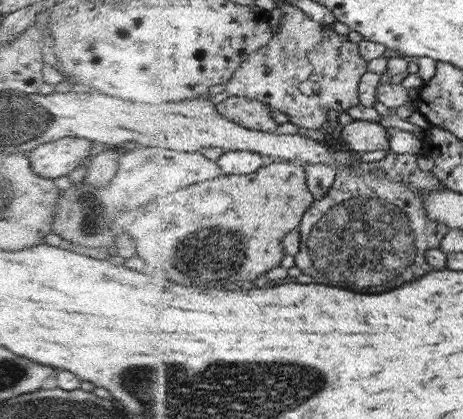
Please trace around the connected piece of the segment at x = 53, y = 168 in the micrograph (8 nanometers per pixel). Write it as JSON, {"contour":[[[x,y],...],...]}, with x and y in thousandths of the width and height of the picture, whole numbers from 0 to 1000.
{"contour":[[[166,325],[110,337],[60,365],[76,415],[102,427],[127,425],[188,389],[205,339]]]}

